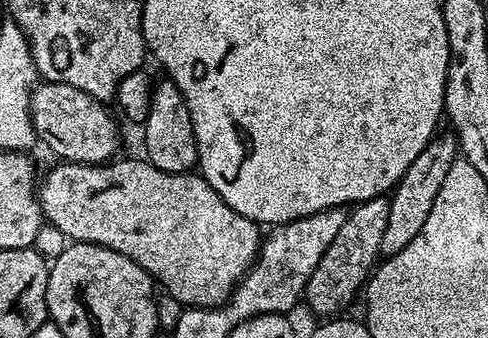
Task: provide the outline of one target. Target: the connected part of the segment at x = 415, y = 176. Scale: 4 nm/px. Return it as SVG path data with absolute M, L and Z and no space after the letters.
M437 134L414 157L410 169L402 173L402 177L397 181L396 186L390 192L388 204L390 205L390 218L386 221L386 234L382 236L381 256L387 257L394 253L402 253L414 237L422 230L422 225L426 225L426 217L430 217L430 209L434 206L434 201L438 198L438 189L442 189L442 181L446 181L446 173L450 170L450 165L458 158L458 144L455 134Z

